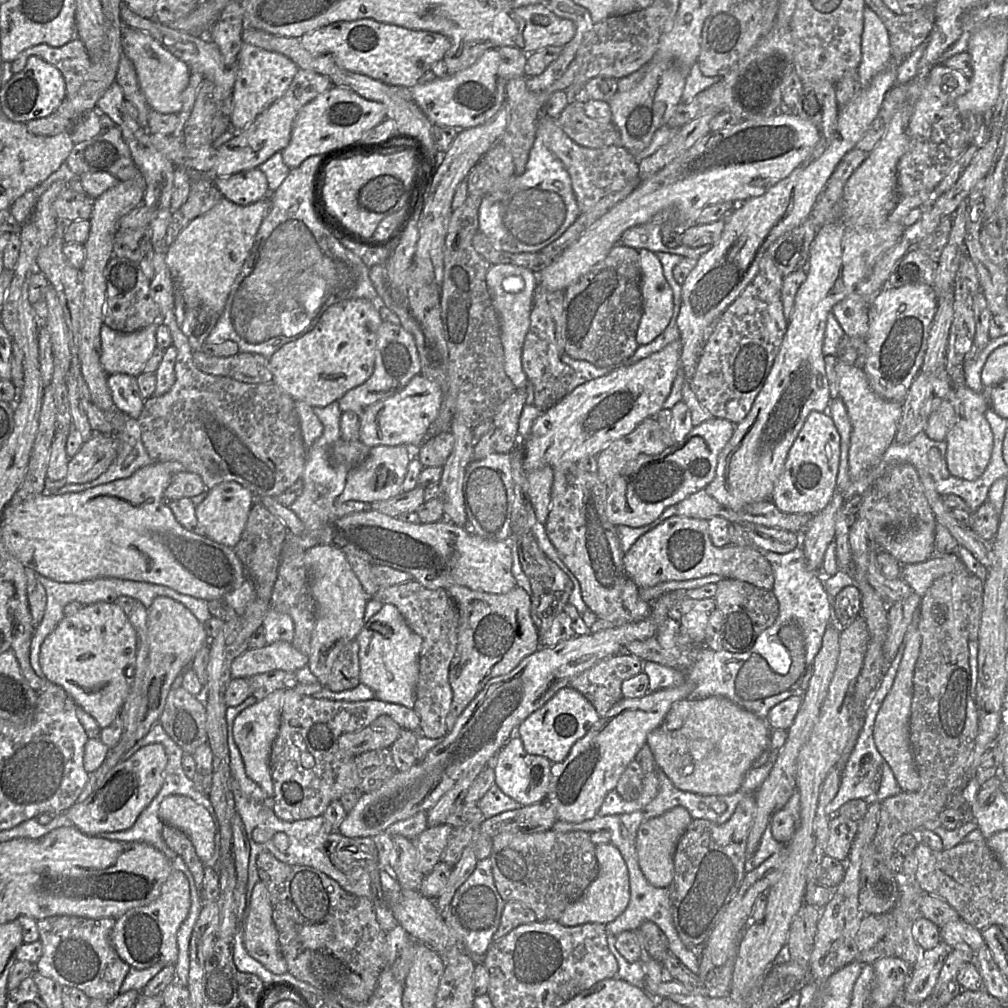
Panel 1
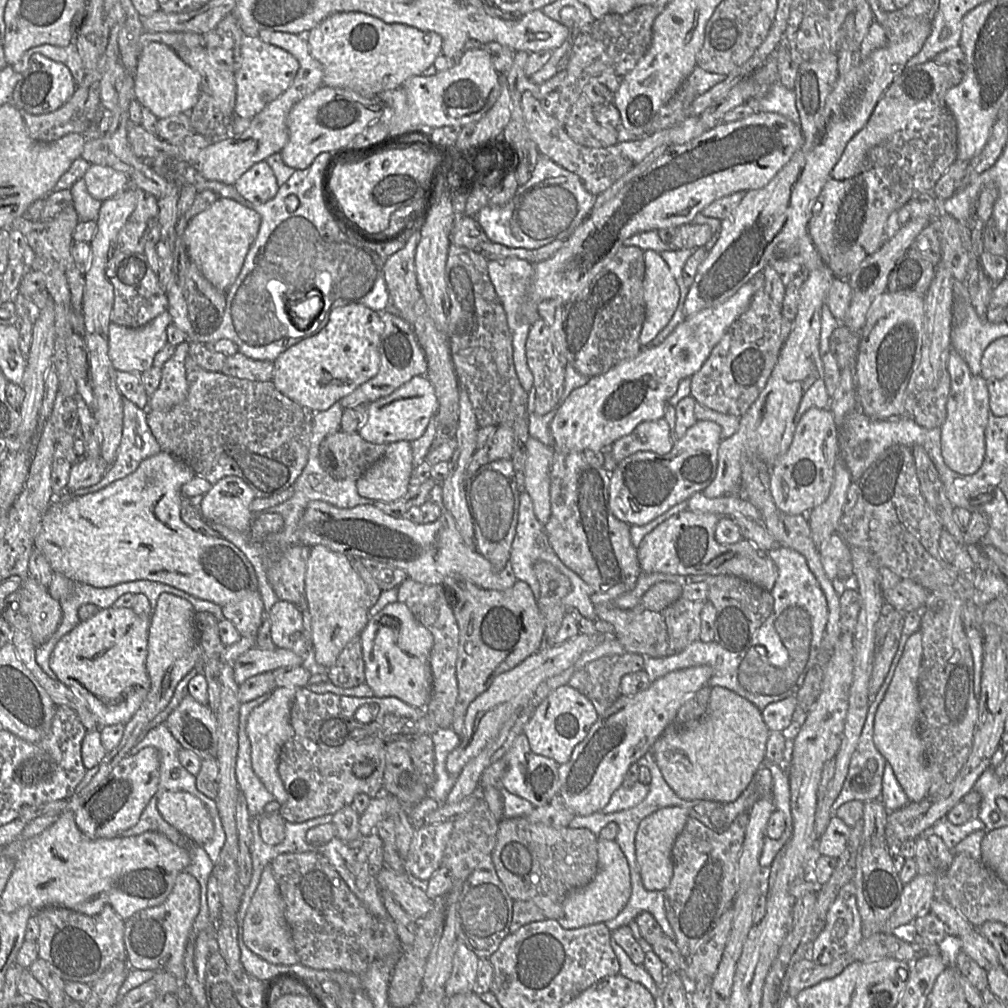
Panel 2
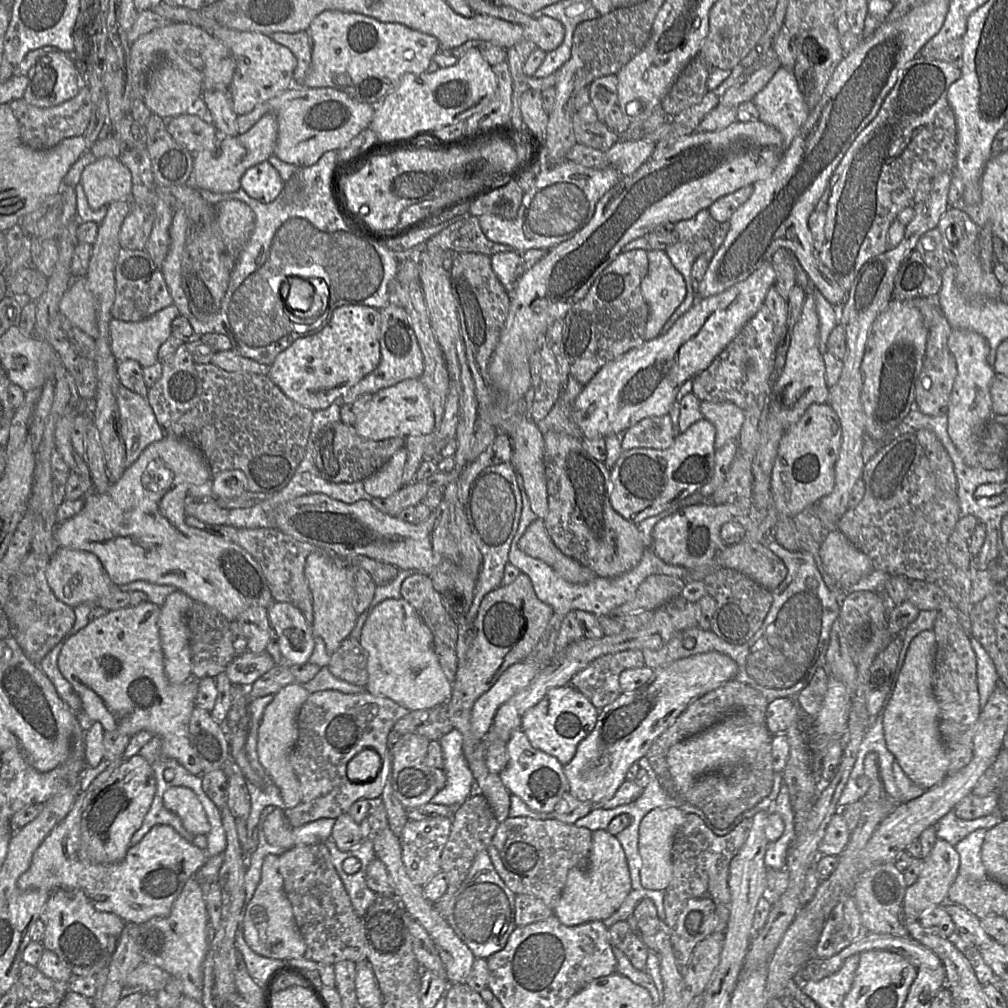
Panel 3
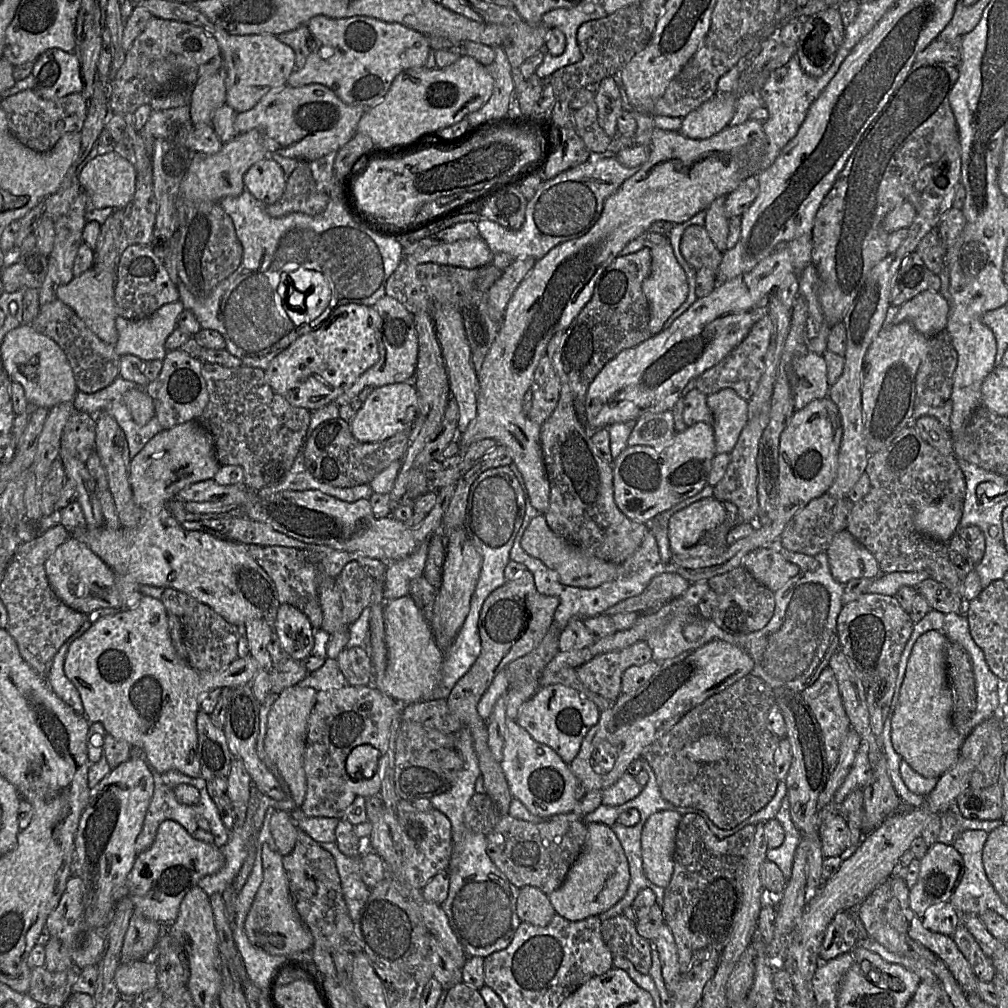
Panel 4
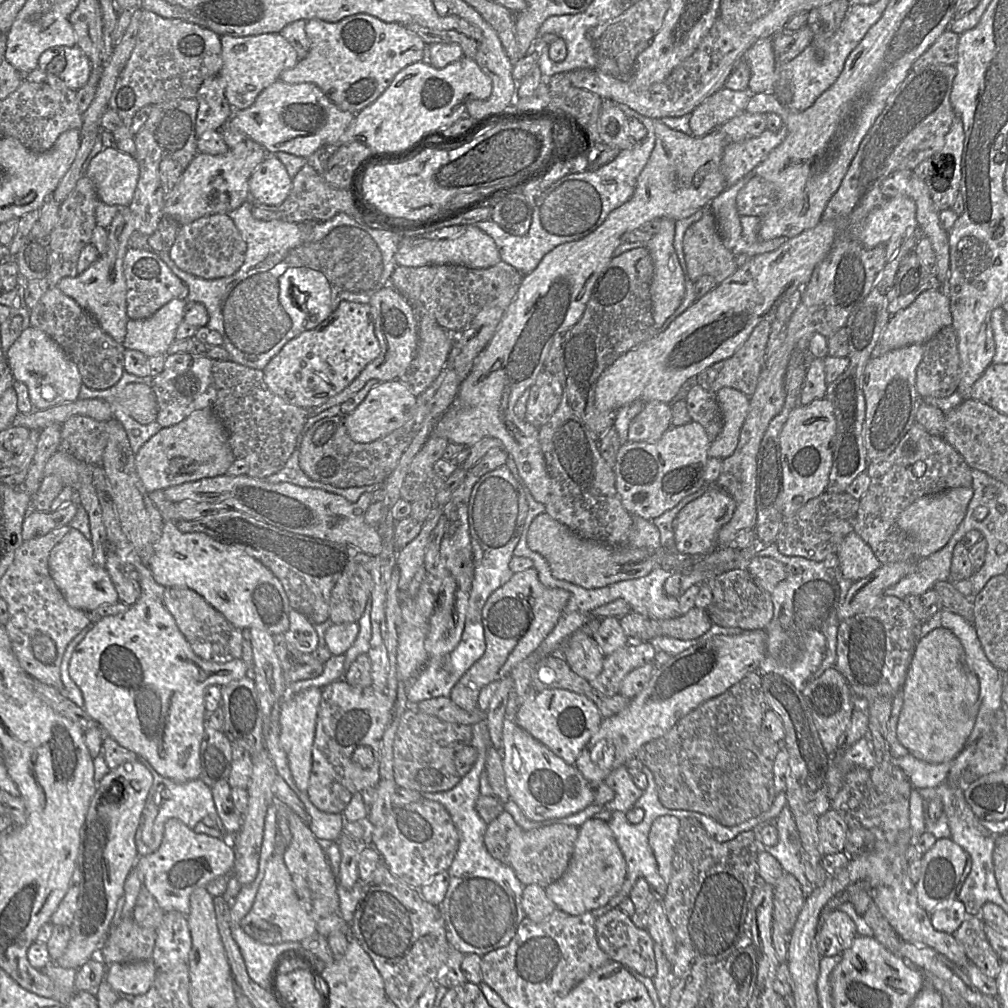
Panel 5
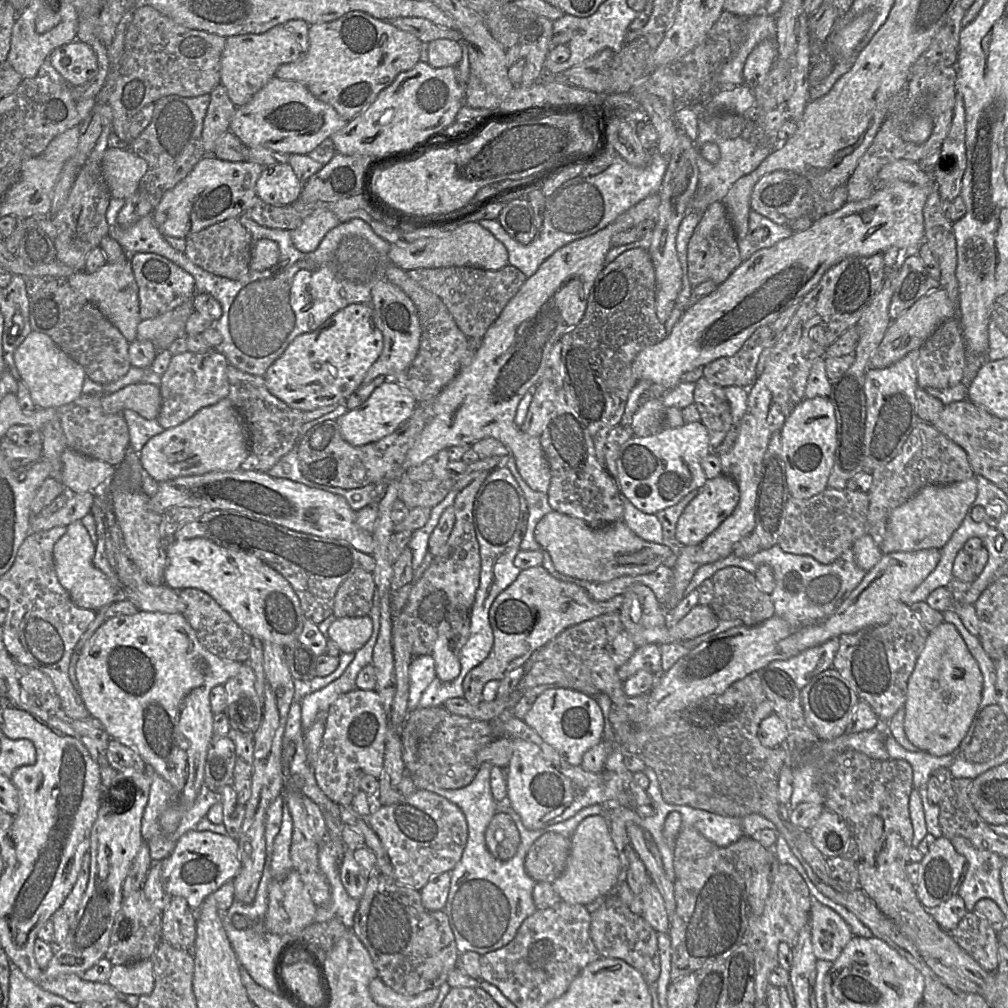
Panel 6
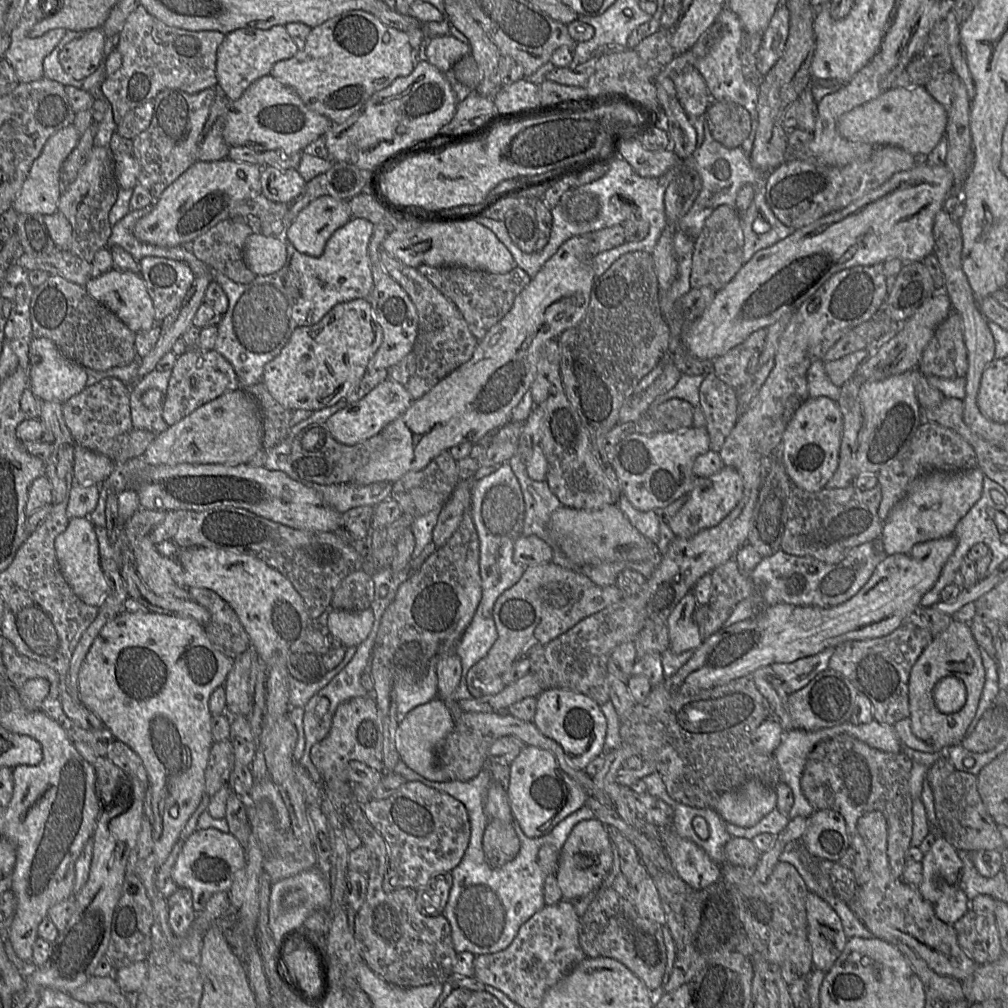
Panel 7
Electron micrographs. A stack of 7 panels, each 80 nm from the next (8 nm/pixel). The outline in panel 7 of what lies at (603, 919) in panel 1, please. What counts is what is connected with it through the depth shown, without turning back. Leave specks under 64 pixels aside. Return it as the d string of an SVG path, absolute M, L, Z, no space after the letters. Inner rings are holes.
M596 818L577 823L559 851L556 879L563 899L576 900L602 887L612 866L611 840L606 827Z

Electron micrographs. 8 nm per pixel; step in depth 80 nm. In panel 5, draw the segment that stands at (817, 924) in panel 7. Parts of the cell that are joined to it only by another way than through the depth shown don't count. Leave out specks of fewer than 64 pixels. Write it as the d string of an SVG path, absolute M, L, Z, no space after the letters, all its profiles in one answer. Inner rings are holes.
M838 909L829 912L818 935L820 956L841 955L851 947L857 935L856 926L846 913Z

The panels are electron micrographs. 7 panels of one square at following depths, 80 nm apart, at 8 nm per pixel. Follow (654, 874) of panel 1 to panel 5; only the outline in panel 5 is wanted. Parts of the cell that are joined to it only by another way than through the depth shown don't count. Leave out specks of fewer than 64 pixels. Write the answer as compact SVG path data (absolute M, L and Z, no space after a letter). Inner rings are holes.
M673 815L656 818L648 834L648 843L657 863L659 875L666 883L672 876L672 860L680 820Z

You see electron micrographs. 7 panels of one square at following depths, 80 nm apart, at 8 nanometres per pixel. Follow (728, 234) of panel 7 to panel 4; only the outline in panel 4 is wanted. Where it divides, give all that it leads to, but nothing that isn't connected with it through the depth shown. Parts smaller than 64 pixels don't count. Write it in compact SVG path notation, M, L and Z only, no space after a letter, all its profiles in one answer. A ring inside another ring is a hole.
M700 225L686 228L681 238L680 251L696 271L708 268L716 273L723 258L723 252L715 246L705 226Z

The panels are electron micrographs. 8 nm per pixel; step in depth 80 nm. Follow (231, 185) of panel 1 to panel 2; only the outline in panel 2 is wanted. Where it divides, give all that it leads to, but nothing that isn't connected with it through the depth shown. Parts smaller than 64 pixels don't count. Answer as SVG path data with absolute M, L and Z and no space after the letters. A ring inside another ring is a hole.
M266 161L253 165L233 185L238 193L253 204L264 204L279 190L275 174Z

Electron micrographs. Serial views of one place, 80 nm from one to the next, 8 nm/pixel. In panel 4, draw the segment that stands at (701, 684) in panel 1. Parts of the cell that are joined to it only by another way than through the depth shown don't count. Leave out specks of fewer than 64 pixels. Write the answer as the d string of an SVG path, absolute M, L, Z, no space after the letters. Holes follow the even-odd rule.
M779 539L774 540L769 548L797 565L799 571L774 592L773 616L765 627L749 634L731 634L719 628L712 619L702 620L703 635L696 641L687 641L683 636L685 626L701 621L696 608L695 613L676 616L661 631L650 634L646 642L652 650L652 660L661 663L712 640L723 640L747 652L754 660L751 674L763 679L772 689L785 686L802 692L810 687L839 648L837 618L844 606L844 585L833 578L825 552L813 556L792 552L784 548Z

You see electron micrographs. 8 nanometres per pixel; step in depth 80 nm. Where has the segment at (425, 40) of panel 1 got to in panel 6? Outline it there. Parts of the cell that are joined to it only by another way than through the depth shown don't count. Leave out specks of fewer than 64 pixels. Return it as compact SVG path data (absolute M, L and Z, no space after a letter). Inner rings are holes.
M362 11L349 12L331 22L312 24L308 38L308 50L298 60L282 64L275 76L302 83L316 99L331 105L346 121L372 103L399 73L412 69L420 61L422 47L422 42L413 34Z

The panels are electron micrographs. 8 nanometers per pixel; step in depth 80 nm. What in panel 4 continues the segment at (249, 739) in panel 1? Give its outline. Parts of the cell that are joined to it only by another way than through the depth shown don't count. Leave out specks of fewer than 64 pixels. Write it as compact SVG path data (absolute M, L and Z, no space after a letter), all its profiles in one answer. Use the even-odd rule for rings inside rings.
M290 686L277 695L267 722L264 748L270 760L283 777L291 797L297 807L305 799L307 782L304 770L304 752L307 738L307 723L315 705L318 691L311 687Z

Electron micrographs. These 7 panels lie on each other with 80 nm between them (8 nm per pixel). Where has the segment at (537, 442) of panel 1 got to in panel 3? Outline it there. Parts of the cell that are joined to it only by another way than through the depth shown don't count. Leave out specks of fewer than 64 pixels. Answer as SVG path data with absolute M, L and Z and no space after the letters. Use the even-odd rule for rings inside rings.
M764 262L747 279L725 291L696 299L666 333L604 365L573 403L572 418L582 432L582 439L606 438L625 432L644 418L668 414L684 382L705 370L735 338L764 305L766 294L775 282L771 262Z

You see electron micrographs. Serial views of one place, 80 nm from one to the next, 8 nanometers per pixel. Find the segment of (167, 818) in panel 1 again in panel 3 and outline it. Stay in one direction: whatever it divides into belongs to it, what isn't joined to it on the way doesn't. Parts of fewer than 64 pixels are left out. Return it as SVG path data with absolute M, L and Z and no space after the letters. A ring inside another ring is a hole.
M173 786L163 795L163 805L181 819L184 828L193 835L207 835L211 829L203 805L195 792L185 786Z

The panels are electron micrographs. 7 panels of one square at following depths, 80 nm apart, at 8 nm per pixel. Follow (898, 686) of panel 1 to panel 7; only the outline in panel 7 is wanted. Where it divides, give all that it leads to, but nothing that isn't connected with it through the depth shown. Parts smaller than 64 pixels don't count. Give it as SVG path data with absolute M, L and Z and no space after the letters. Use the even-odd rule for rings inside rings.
M953 619L945 631L933 638L911 669L908 696L909 718L913 734L930 744L934 749L947 749L960 744L966 737L967 728L976 715L984 684L985 669L980 647L973 636L970 625ZM946 676L954 676L962 680L967 692L967 699L963 708L952 714L940 712L933 699L935 684Z

